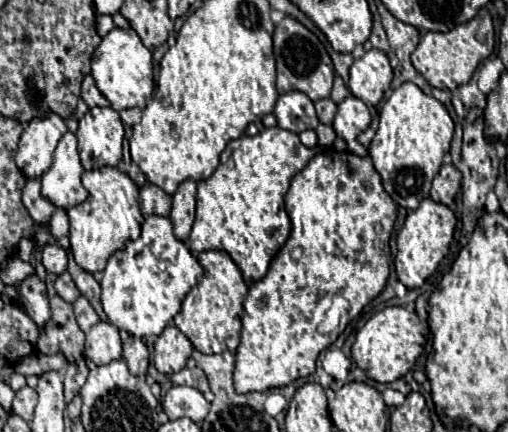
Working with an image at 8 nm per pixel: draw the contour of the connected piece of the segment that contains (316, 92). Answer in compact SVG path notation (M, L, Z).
M285 16L273 32L273 50L275 50L275 62L277 62L277 92L285 94L291 90L299 90L307 94L313 102L321 98L329 98L333 88L333 62L325 50L325 46L319 42L319 38L307 30L301 22L297 22L291 16Z

